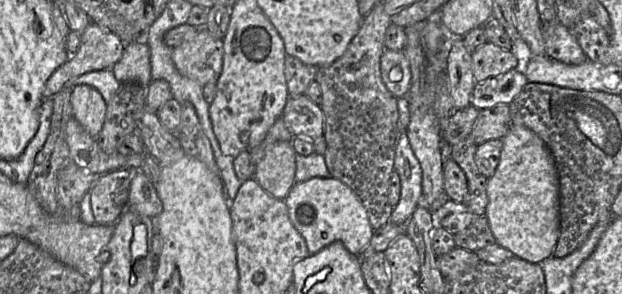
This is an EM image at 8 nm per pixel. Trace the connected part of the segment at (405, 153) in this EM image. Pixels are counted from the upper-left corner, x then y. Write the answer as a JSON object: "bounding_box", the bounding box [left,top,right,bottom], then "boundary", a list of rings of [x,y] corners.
{"bounding_box":[389,128,422,225],"boundary":[[[400,128],[395,148],[394,170],[401,181],[401,194],[397,205],[393,208],[389,221],[405,225],[422,203],[422,169],[416,158],[407,135],[407,128]]]}

